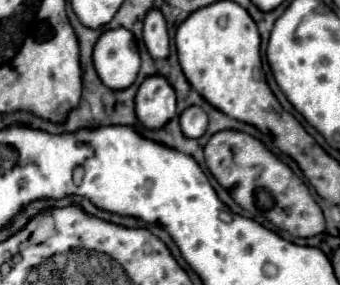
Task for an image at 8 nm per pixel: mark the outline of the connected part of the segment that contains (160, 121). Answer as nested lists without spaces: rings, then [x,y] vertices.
[[[150,75],[142,81],[136,93],[136,113],[150,129],[162,127],[176,115],[176,93],[166,77]]]

